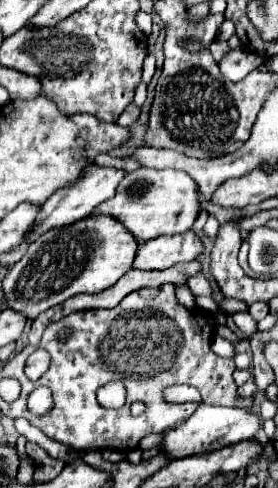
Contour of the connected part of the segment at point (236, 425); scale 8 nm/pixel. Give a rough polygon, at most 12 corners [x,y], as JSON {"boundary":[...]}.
{"boundary":[[201,404],[167,430],[151,456],[207,454],[249,440],[253,412]]}

